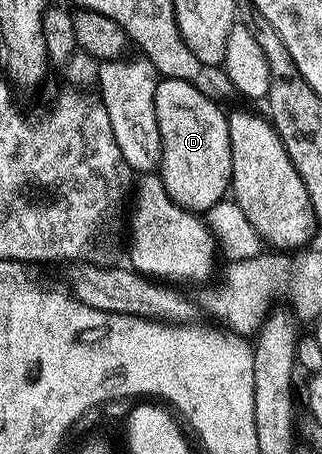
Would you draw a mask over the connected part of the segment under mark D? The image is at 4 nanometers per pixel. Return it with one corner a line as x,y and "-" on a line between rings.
160,78
156,82
155,112
163,150
161,178
172,201
187,211
207,212
210,207
224,199
231,186
228,112
222,111
219,107
222,106
216,100
205,97
205,93
197,93
197,89
193,89
193,85
189,85
189,81

